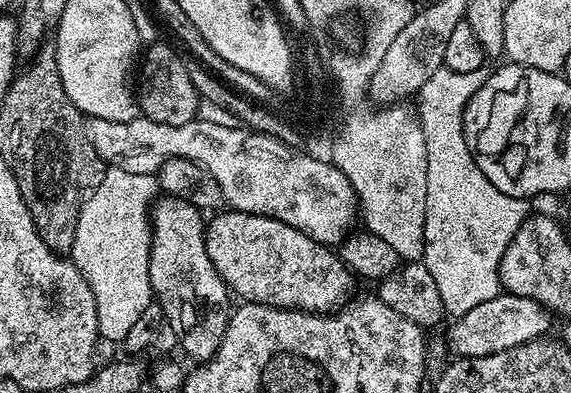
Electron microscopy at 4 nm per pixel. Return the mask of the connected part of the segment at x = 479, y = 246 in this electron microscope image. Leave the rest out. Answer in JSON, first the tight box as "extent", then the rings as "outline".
{"extent":[416,66,528,318],"outline":[[[441,66],[416,93],[416,111],[427,150],[426,225],[420,260],[436,281],[446,312],[454,318],[499,295],[500,258],[528,215],[527,201],[518,194],[509,196],[509,191],[493,184],[470,153],[464,113],[483,83],[481,71],[457,72]]]}

